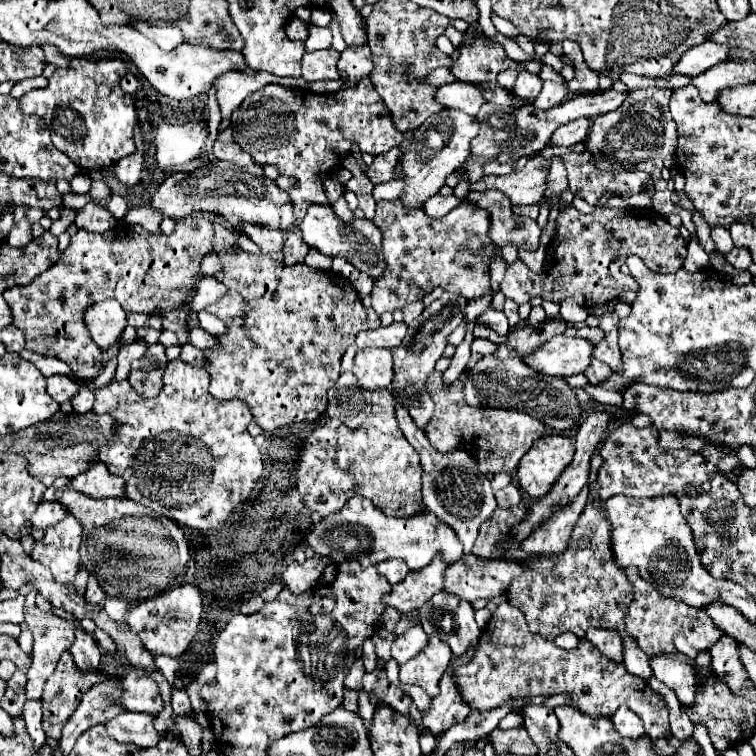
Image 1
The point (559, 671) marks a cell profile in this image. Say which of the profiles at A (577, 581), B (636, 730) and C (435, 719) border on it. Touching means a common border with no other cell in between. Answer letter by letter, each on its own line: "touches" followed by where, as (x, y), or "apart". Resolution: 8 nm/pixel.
A: touches (527, 622)
B: touches (633, 712)
C: touches (456, 682)

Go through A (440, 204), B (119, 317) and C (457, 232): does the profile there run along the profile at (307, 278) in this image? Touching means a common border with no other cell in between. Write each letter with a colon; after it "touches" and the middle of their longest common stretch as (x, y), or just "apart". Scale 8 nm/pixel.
A: apart
B: apart
C: touches (374, 310)

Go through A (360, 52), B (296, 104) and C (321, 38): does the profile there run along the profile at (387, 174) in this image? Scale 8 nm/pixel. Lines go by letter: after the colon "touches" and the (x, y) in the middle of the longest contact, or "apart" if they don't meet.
A: apart
B: touches (388, 150)
C: apart

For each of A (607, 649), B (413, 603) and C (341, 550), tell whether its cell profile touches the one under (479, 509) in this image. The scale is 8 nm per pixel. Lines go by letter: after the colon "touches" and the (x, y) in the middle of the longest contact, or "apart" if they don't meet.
A: apart
B: apart
C: touches (448, 526)

